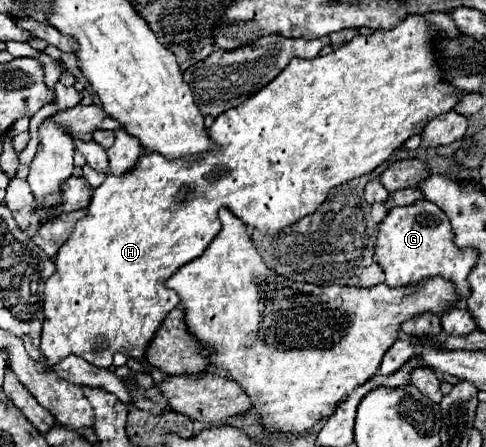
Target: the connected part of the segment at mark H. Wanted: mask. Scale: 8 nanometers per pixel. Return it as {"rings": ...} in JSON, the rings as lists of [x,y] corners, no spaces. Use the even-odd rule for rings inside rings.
{"rings":[[[408,17],[406,21],[398,23],[398,27],[394,27],[394,29],[378,29],[372,35],[358,35],[352,41],[348,41],[346,45],[342,45],[340,49],[332,51],[330,55],[324,55],[324,57],[318,55],[314,59],[292,59],[290,65],[272,83],[268,83],[262,91],[256,93],[256,97],[250,97],[238,109],[230,109],[230,111],[222,113],[220,117],[216,117],[214,125],[208,129],[210,139],[218,143],[216,151],[194,157],[192,161],[182,161],[182,159],[170,161],[158,153],[146,153],[144,151],[140,157],[140,163],[132,169],[132,173],[126,173],[122,177],[112,177],[112,175],[106,177],[106,181],[94,189],[92,203],[88,207],[88,215],[76,223],[74,233],[58,251],[58,255],[54,259],[56,261],[56,273],[46,281],[46,293],[44,293],[46,295],[44,297],[44,317],[46,319],[44,319],[44,327],[42,327],[40,353],[46,359],[48,367],[58,365],[68,355],[80,355],[90,365],[108,369],[112,365],[112,355],[116,351],[124,351],[128,357],[142,361],[146,355],[146,349],[148,349],[148,341],[152,341],[152,337],[156,335],[160,321],[164,321],[164,317],[180,303],[180,297],[164,285],[166,279],[170,275],[174,275],[182,265],[186,265],[192,259],[196,259],[198,255],[202,255],[204,249],[210,245],[210,241],[218,235],[218,231],[220,231],[218,209],[220,207],[228,207],[228,209],[236,211],[238,219],[242,219],[250,227],[256,227],[262,233],[270,233],[270,235],[278,233],[286,225],[292,225],[298,219],[314,213],[318,209],[318,205],[324,203],[324,199],[332,187],[342,185],[354,177],[372,173],[378,165],[382,165],[392,155],[394,149],[402,147],[412,135],[422,133],[422,129],[428,125],[430,119],[452,111],[454,105],[464,95],[464,91],[456,89],[454,85],[450,85],[446,81],[446,77],[442,77],[444,71],[438,67],[436,53],[432,53],[432,37],[436,37],[436,33],[440,33],[440,31],[436,27],[432,27],[424,17]],[[180,189],[192,189],[192,191],[188,191],[188,199],[184,203],[176,203],[176,195]]]}

